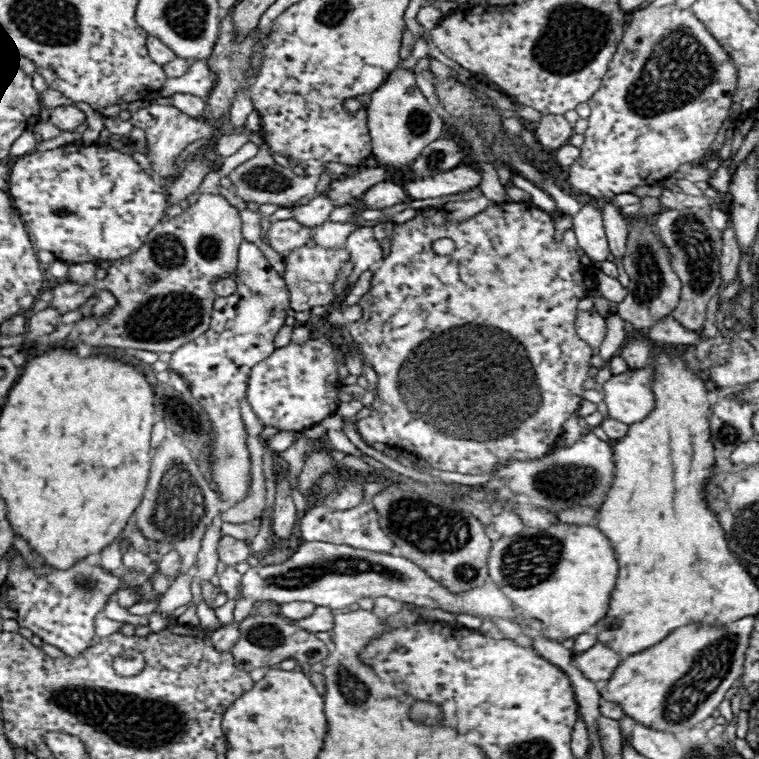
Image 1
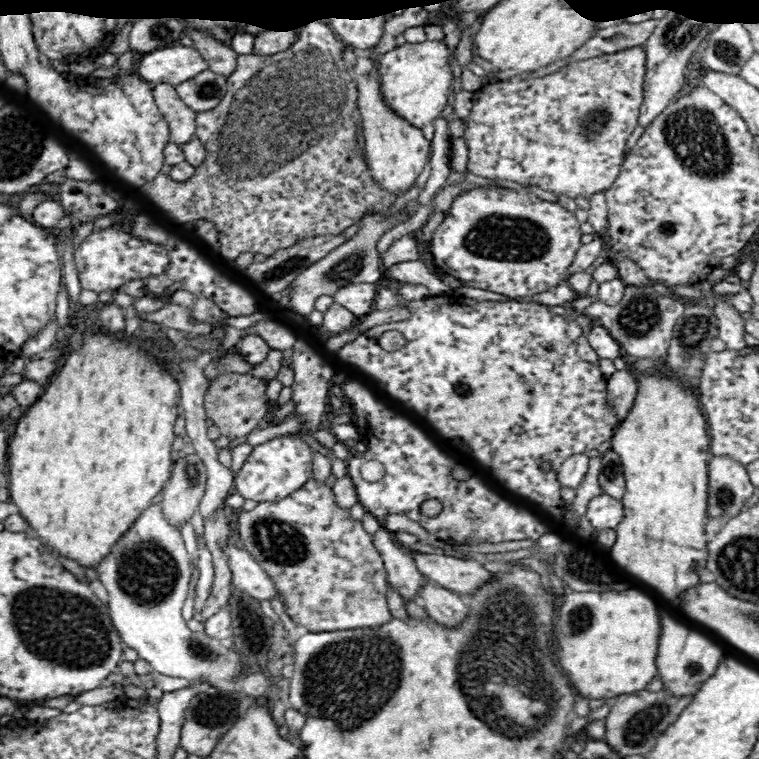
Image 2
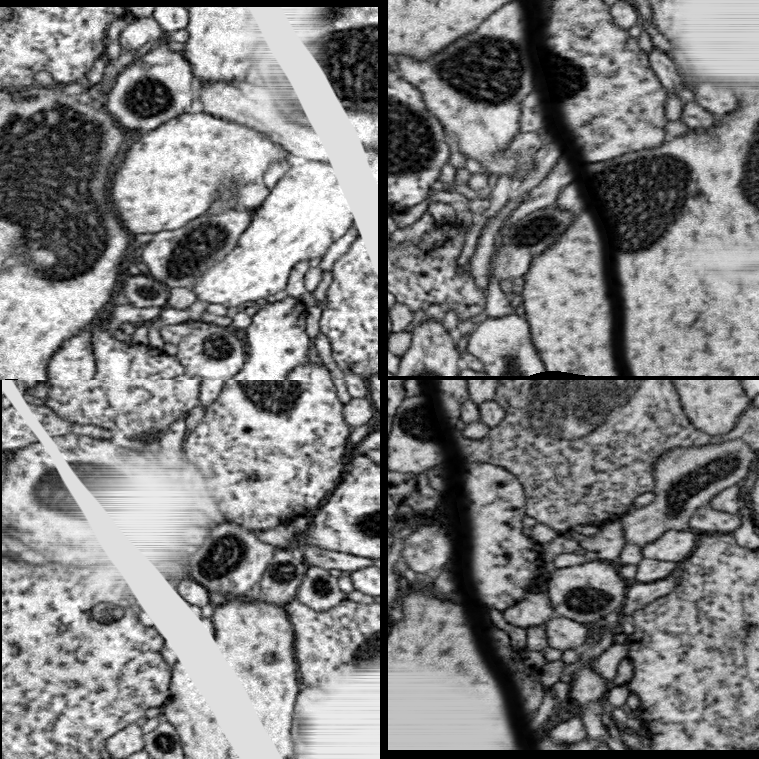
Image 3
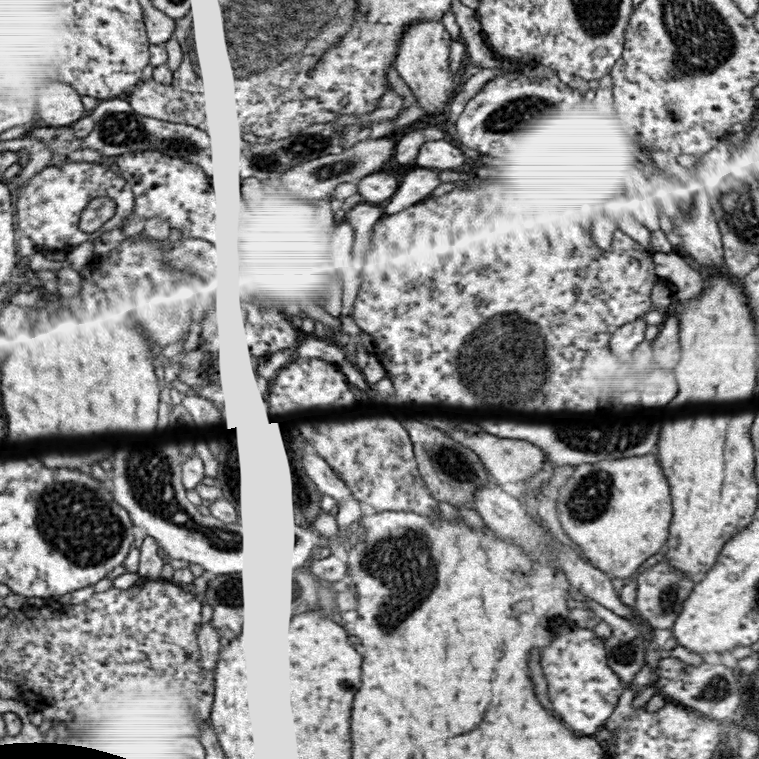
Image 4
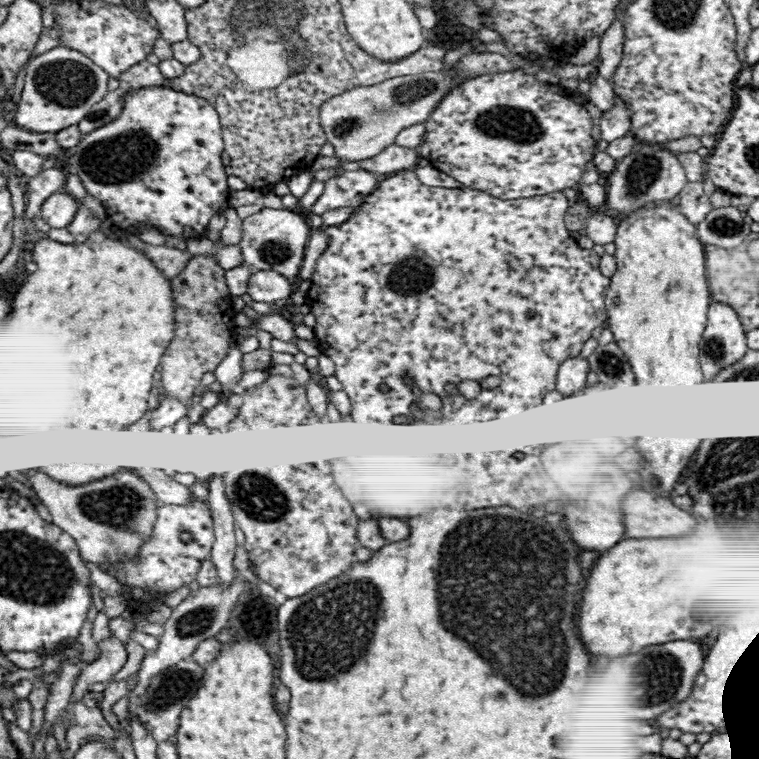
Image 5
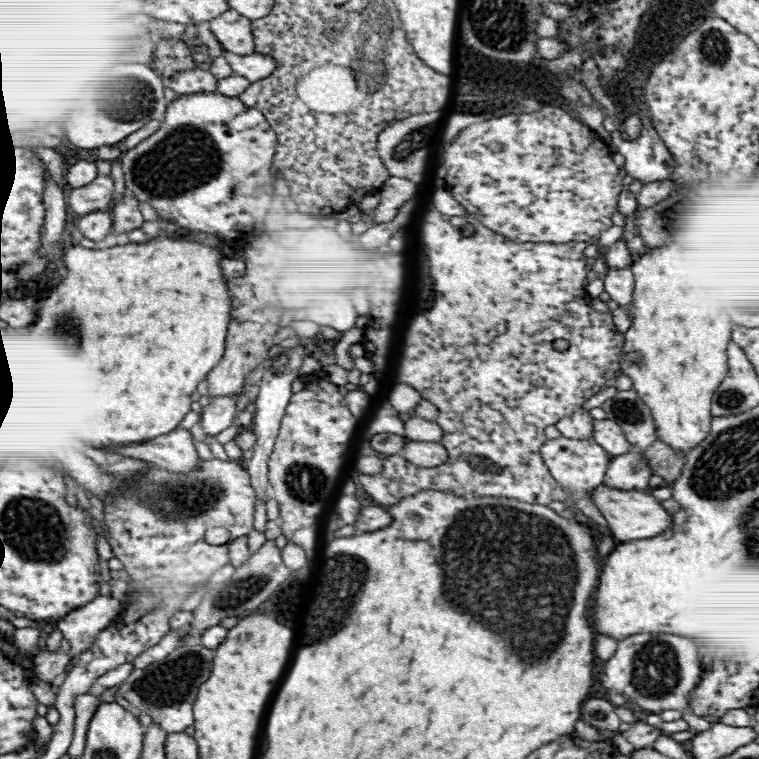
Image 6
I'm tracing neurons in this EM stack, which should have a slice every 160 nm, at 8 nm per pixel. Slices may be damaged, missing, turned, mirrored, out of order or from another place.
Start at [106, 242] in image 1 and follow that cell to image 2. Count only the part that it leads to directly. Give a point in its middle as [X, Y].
[107, 259]

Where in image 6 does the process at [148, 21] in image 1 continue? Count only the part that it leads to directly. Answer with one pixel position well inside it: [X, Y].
[251, 0]

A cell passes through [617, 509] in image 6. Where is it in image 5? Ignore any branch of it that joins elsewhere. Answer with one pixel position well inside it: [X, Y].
[644, 515]

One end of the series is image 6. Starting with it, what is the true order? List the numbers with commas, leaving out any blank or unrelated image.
6, 5, 3, 2, 4, 1

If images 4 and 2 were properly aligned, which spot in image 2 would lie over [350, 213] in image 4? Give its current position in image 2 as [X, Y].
[333, 326]

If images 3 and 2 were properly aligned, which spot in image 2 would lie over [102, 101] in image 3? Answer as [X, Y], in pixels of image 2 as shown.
[567, 560]

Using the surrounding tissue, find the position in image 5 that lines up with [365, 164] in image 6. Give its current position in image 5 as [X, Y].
[304, 138]

